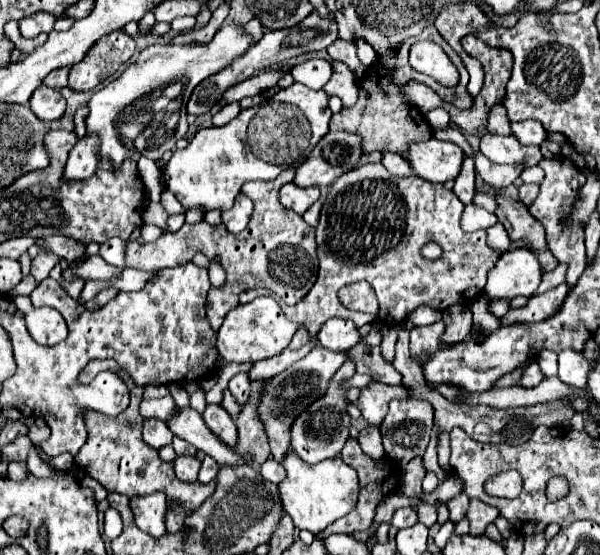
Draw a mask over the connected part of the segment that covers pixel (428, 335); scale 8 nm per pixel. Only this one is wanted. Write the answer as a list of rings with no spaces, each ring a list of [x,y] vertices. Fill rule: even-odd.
[[[442,320],[427,327],[413,327],[409,343],[412,359],[418,361],[420,357],[425,357],[426,360],[430,360],[437,351],[447,349],[449,345],[441,341],[443,333],[445,333],[445,323]]]

